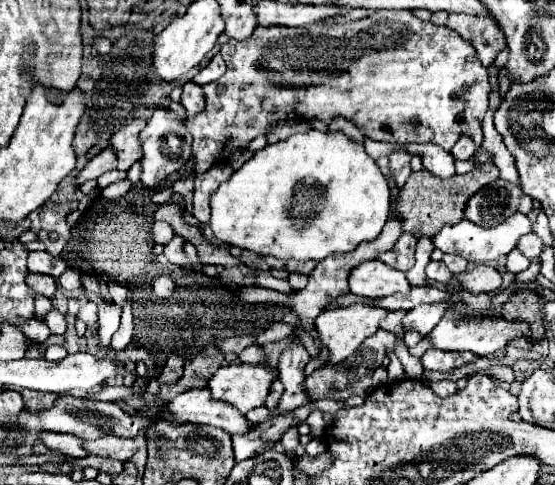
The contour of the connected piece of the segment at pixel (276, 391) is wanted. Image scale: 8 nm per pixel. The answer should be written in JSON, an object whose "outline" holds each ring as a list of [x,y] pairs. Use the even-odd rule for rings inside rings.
{"outline":[[[273,379],[271,389],[269,389],[269,395],[267,395],[267,401],[265,401],[265,407],[267,409],[275,409],[277,401],[281,399],[281,395],[283,395],[283,385],[281,385],[279,379]]]}

